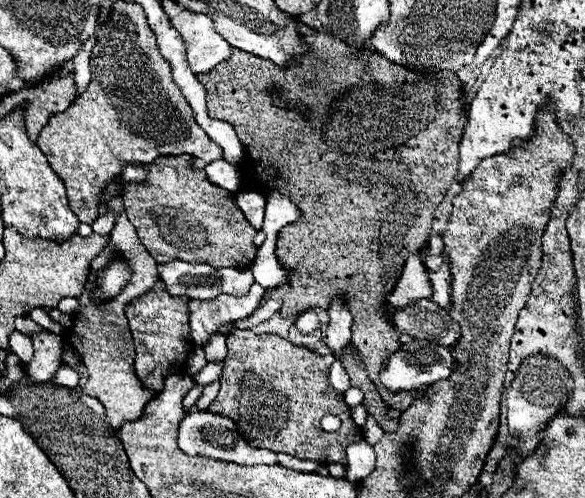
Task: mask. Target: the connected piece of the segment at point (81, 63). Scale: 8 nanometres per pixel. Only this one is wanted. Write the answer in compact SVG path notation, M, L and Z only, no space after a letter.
M90 37L84 47L74 55L72 59L72 75L74 75L74 81L76 81L76 89L78 89L78 95L88 87L90 83L90 67L88 67L88 61L90 61L90 51L92 51L92 45L94 45L94 37Z

